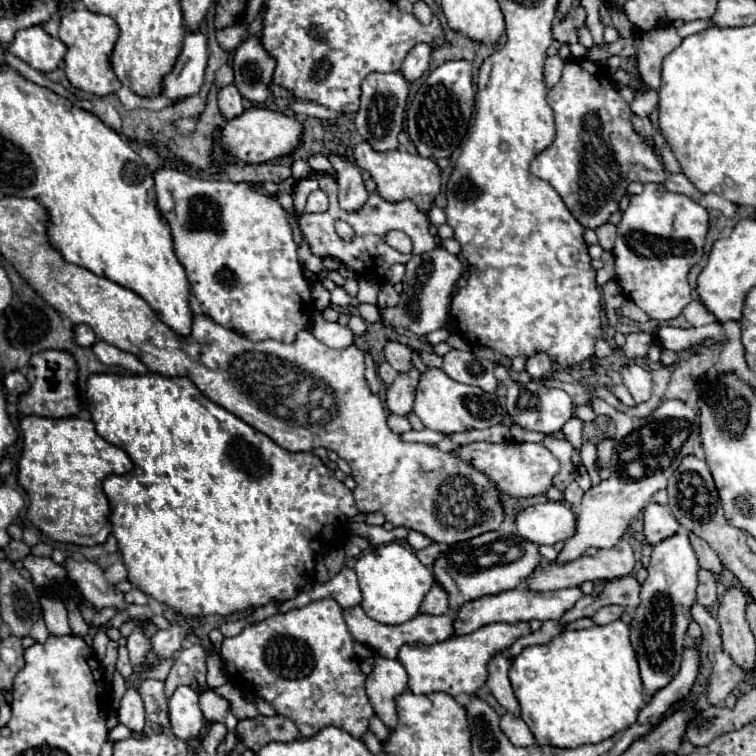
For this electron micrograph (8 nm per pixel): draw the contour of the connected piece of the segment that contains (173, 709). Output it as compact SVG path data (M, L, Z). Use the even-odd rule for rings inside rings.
M186 685L178 687L168 701L168 709L170 709L172 733L178 739L190 741L192 737L204 731L206 721L198 707L198 693L194 689L188 689Z

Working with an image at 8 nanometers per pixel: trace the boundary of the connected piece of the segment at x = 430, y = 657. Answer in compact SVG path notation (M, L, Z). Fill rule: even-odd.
M492 623L492 625L484 625L476 629L474 633L454 637L436 645L404 645L398 653L398 661L404 665L408 673L408 687L414 695L422 695L422 693L430 695L436 691L448 693L452 697L460 693L474 695L486 683L488 661L496 653L508 649L518 637L524 637L530 633L532 629L528 623L516 623L516 625Z

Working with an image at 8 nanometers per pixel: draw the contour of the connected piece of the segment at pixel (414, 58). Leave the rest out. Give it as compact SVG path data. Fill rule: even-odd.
M418 43L410 49L410 53L406 55L404 63L402 63L402 73L408 81L414 81L418 79L426 69L428 69L428 63L430 63L430 57L432 57L432 45L428 43Z

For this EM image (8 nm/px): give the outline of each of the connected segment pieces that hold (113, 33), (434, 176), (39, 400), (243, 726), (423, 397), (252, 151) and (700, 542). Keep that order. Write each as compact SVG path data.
M88 9L72 11L62 17L60 41L66 45L64 71L66 71L66 77L72 83L72 87L82 89L86 93L100 95L100 97L116 93L122 87L122 83L116 79L116 75L110 67L110 53L112 53L112 45L116 43L116 39L118 39L118 25L112 17L98 15Z
M368 141L360 143L354 147L354 161L360 169L370 171L372 179L376 181L376 191L382 195L386 201L402 201L410 199L414 201L424 213L430 211L436 195L440 193L442 179L440 179L440 167L436 165L434 159L424 159L420 155L412 155L408 151L374 151Z
M40 351L30 357L30 365L26 369L26 379L30 381L30 391L20 397L20 411L24 415L40 415L40 417L74 417L78 415L78 363L68 351Z
M258 715L254 719L242 719L236 725L236 735L240 735L242 743L250 751L260 751L270 741L288 743L302 737L296 725L282 715L274 715L274 717Z
M428 369L426 373L422 373L416 389L414 413L420 417L424 427L432 431L462 433L470 429L488 429L492 425L498 425L502 421L502 403L494 393L452 381L442 369Z
M252 107L242 115L226 121L226 125L220 131L220 145L226 153L244 163L264 163L274 157L288 155L300 143L300 133L302 127L296 119L264 107Z
M690 533L690 543L698 555L698 563L702 569L708 569L716 579L720 579L720 573L722 573L722 563L718 559L718 555L708 547L708 543L696 535Z

